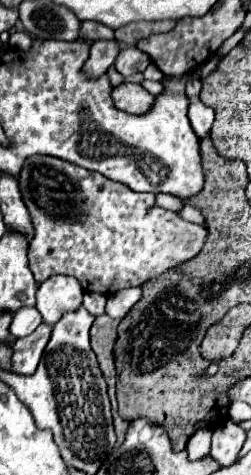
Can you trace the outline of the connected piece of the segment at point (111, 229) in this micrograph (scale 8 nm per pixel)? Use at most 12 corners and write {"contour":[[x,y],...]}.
{"contour":[[44,154],[18,184],[38,284],[110,296],[194,258],[204,226]]}

